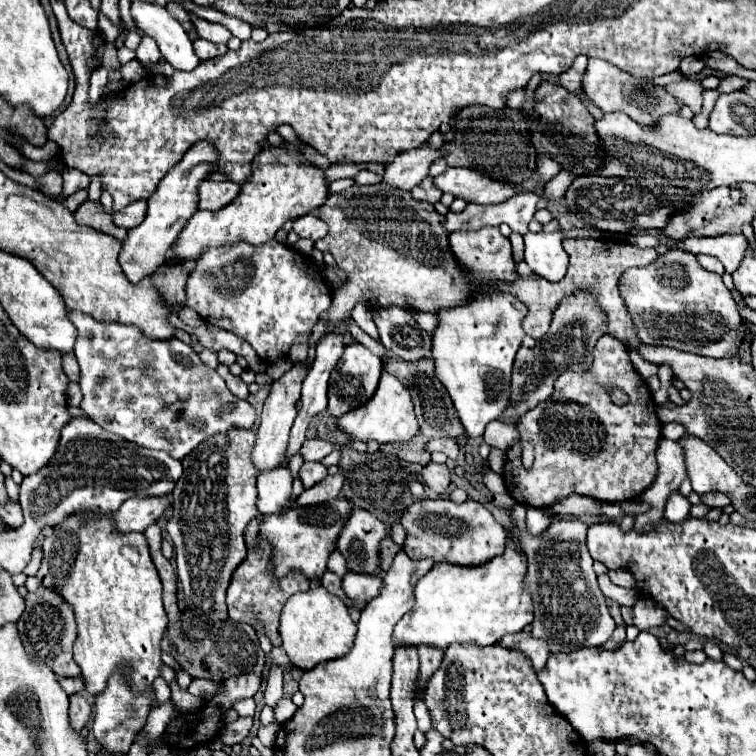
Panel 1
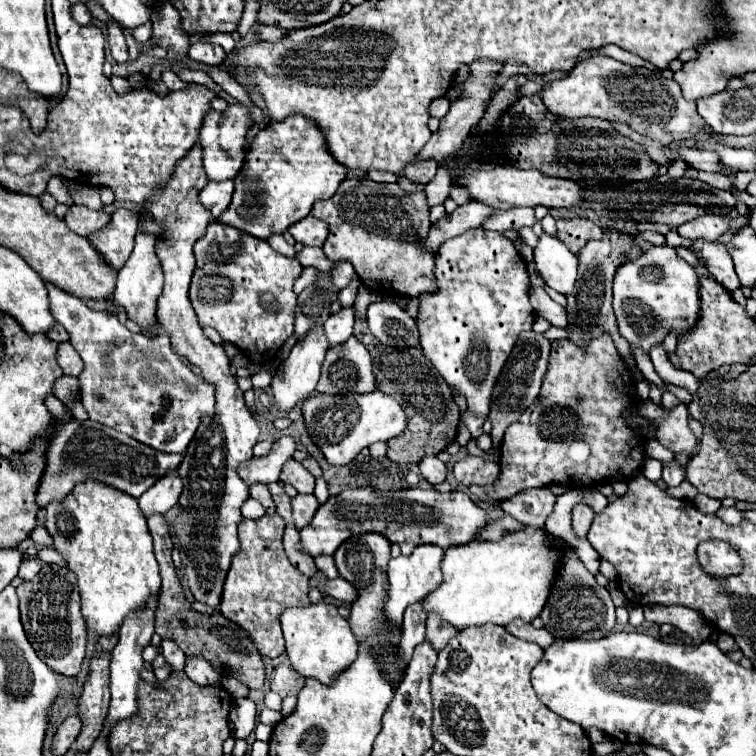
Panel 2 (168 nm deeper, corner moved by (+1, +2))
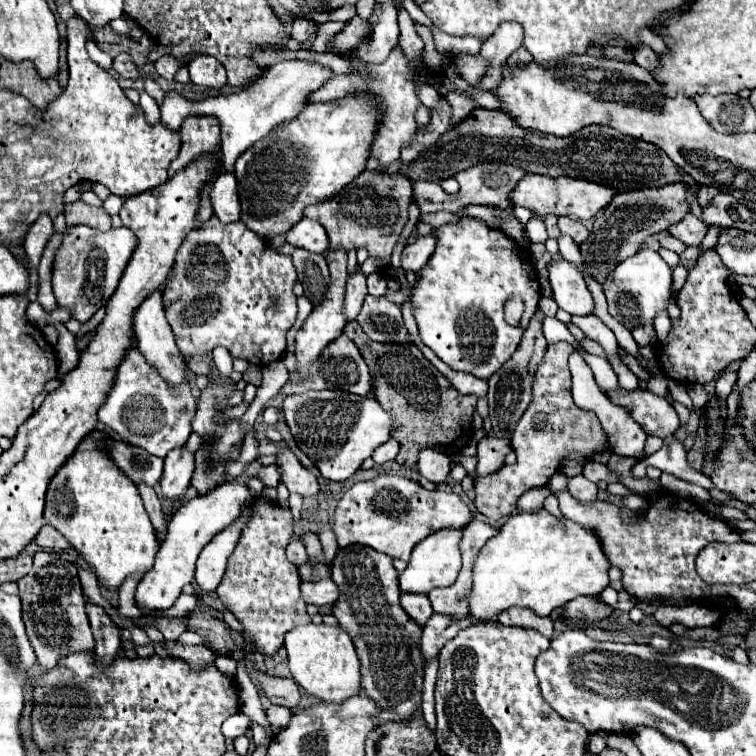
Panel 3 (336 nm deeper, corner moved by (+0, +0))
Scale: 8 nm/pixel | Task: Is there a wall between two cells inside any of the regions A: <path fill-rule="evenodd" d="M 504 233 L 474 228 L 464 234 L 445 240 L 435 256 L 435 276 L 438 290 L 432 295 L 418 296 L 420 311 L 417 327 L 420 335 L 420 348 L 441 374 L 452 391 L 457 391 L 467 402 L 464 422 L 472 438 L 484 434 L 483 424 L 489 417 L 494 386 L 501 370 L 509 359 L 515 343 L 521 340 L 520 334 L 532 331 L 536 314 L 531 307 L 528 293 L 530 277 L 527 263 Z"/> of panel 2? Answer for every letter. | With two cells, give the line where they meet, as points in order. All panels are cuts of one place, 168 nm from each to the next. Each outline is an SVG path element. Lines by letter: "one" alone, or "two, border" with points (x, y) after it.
A: one

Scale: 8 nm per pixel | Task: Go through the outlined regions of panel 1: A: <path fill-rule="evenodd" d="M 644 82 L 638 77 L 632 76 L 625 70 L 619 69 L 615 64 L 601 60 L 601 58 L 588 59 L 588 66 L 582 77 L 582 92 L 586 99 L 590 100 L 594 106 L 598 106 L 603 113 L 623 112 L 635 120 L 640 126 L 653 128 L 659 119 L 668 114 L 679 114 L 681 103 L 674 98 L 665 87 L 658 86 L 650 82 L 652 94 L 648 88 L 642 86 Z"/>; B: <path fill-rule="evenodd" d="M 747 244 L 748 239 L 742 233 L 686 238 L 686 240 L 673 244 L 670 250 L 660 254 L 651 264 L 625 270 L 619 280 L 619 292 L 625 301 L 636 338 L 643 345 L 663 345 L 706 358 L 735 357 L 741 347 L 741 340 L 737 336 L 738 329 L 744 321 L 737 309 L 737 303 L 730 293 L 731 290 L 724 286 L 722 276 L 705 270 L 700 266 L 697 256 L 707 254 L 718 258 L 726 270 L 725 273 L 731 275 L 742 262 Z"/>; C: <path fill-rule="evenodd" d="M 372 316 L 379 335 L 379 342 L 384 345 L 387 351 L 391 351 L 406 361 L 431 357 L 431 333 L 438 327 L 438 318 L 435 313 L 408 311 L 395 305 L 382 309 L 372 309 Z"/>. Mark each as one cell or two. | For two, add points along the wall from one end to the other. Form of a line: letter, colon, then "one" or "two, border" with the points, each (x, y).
A: one
B: two, border (673, 246), (689, 251), (696, 256)
C: two, border (411, 311), (413, 319), (430, 333)

